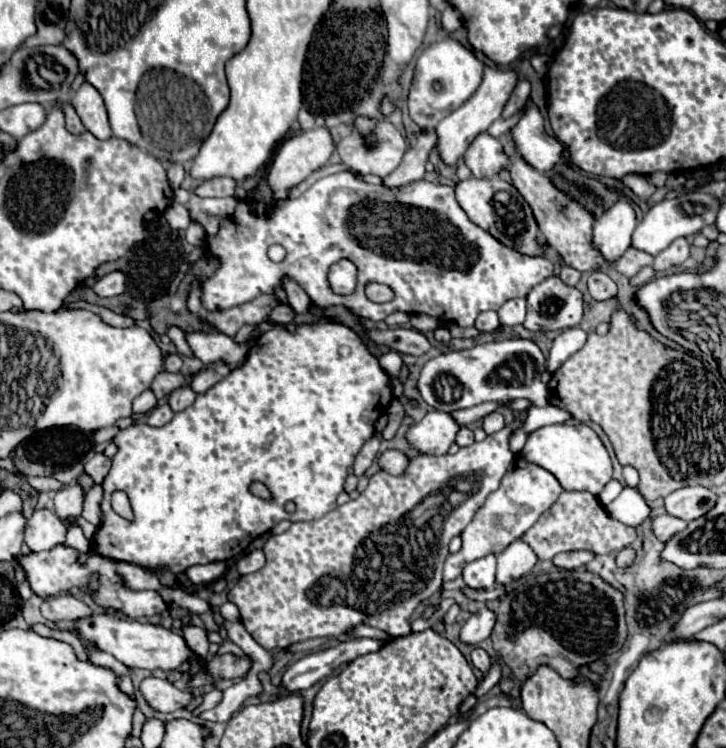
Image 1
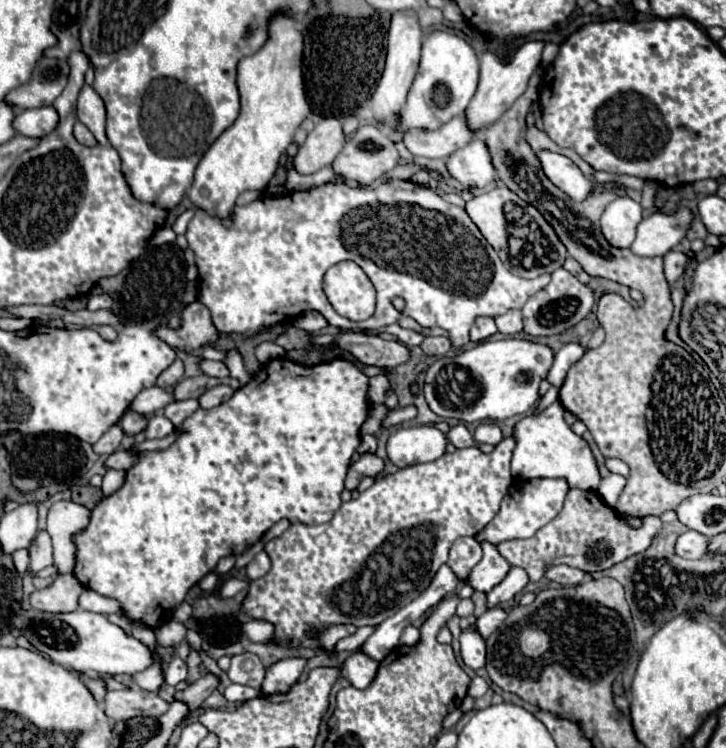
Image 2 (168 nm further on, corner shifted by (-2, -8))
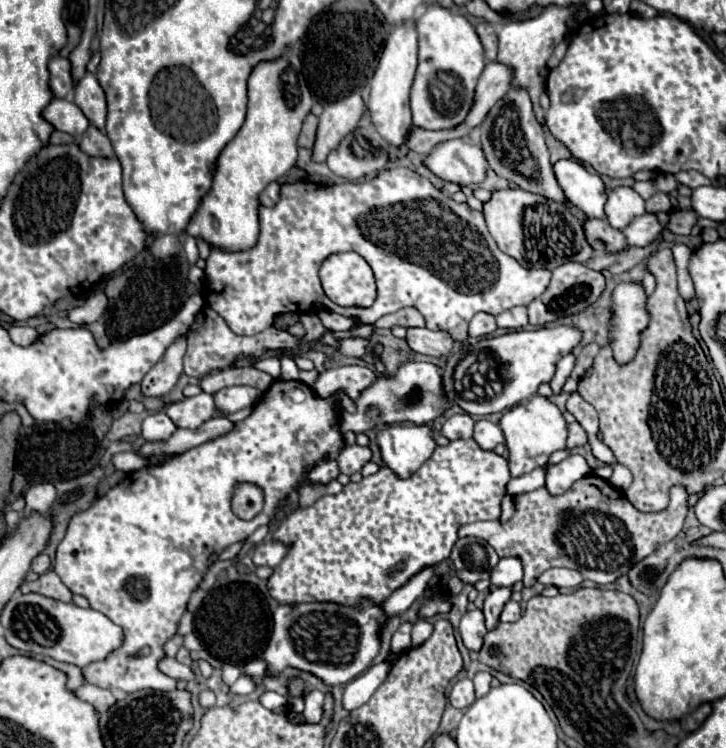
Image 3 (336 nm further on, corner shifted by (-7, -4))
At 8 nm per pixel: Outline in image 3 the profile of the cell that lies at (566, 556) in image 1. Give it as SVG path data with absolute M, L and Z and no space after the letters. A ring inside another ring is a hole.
M549 568L547 572L543 572L539 576L539 582L545 586L567 586L567 588L575 588L583 582L581 572L569 570L569 568Z

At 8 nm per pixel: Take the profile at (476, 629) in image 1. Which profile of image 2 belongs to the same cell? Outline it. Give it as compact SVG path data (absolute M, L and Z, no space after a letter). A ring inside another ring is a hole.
M490 608L490 610L486 610L478 620L476 620L476 628L478 628L478 632L482 634L482 638L486 638L486 636L490 636L496 628L498 628L498 624L502 624L506 620L506 612L504 612L504 608Z

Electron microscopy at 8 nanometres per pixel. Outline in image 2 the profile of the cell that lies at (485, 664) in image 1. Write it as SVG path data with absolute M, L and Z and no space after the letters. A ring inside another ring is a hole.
M474 624L464 628L460 634L460 656L472 670L478 670L486 664L486 644Z

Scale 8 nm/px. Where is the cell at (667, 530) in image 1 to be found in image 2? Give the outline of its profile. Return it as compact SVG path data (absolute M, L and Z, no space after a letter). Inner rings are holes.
M688 530L676 540L676 552L682 558L704 558L708 556L708 538L702 536L700 532Z

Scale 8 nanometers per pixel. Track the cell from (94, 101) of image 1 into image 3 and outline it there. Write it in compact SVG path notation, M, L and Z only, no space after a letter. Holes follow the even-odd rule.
M87 72L81 78L81 82L75 86L73 102L81 108L81 112L87 116L87 120L93 126L97 126L99 130L105 130L105 118L107 118L105 92L91 72Z

